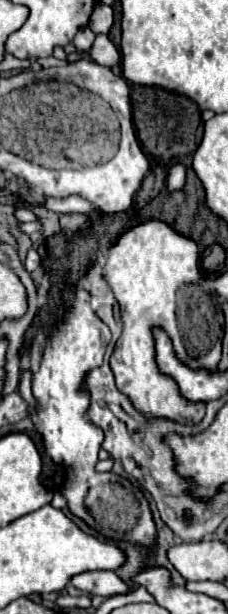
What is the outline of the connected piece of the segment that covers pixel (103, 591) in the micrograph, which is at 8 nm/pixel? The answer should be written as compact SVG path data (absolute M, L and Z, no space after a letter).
M87 571L87 573L71 579L71 585L75 585L77 589L81 589L89 595L101 595L101 597L127 595L135 589L135 587L131 587L129 581L121 579L115 571Z

